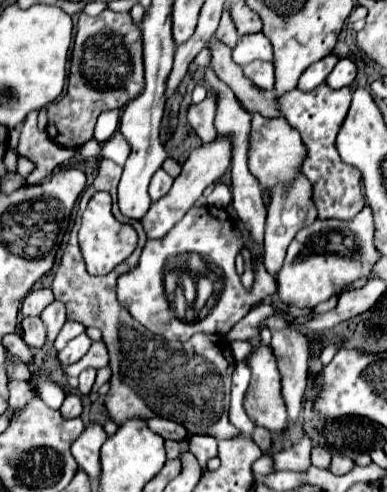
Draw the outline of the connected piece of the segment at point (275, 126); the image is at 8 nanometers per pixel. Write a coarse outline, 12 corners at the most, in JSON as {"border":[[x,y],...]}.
{"border":[[253,115],[249,171],[269,191],[263,265],[275,281],[317,219],[285,119]]}

